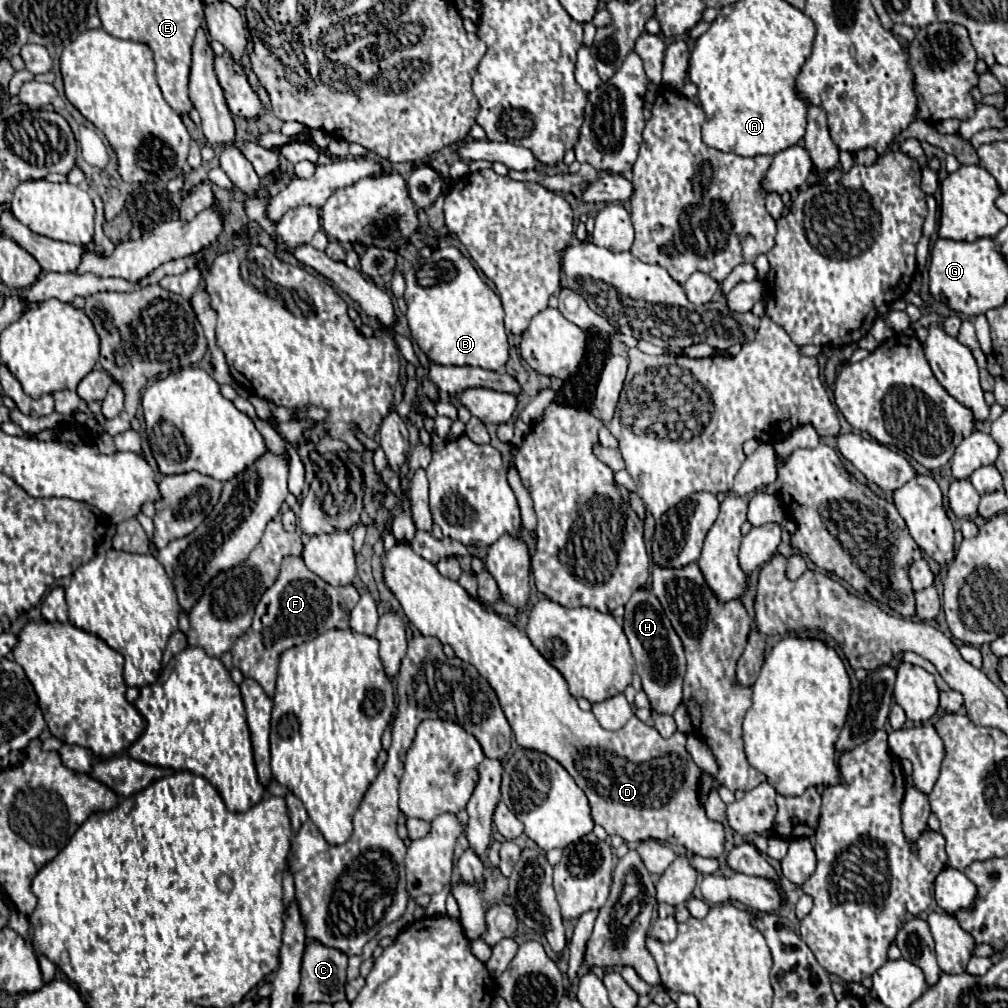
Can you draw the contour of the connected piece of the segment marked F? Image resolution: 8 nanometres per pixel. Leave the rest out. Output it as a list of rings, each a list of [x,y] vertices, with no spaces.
[[[286,558],[280,578],[262,594],[260,602],[256,604],[252,626],[232,646],[234,666],[240,668],[246,678],[258,680],[264,692],[272,698],[280,654],[292,646],[316,638],[318,634],[324,634],[330,628],[348,628],[352,606],[348,596],[354,596],[354,602],[358,602],[356,594],[358,592],[352,586],[334,588],[326,584],[320,576],[306,568],[302,558]]]

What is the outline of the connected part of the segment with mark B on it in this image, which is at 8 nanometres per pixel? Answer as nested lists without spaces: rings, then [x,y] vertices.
[[[436,248],[430,258],[420,258],[406,272],[406,294],[408,328],[420,350],[434,362],[444,366],[480,366],[486,370],[502,372],[508,360],[508,338],[504,330],[504,310],[498,294],[478,276],[472,262],[460,254],[458,248]]]

